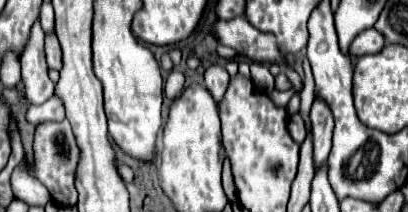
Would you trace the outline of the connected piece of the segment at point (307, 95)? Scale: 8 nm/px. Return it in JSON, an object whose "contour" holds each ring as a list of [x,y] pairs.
{"contour":[[[306,58],[303,60],[303,69],[304,69],[304,86],[302,91],[300,92],[301,98],[301,107],[300,107],[300,115],[305,122],[306,132],[311,128],[311,120],[310,120],[310,109],[315,100],[314,90],[315,83],[311,71],[310,63]]]}

